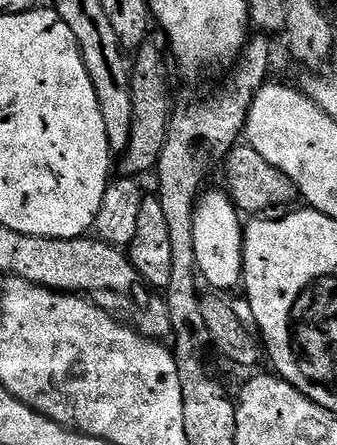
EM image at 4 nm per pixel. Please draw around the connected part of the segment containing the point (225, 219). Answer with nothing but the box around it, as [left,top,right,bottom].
[196,192,244,291]

